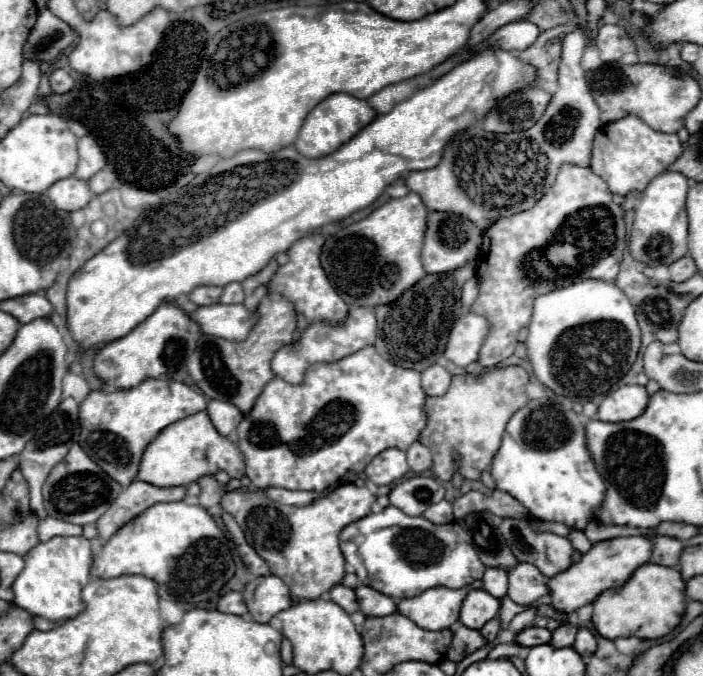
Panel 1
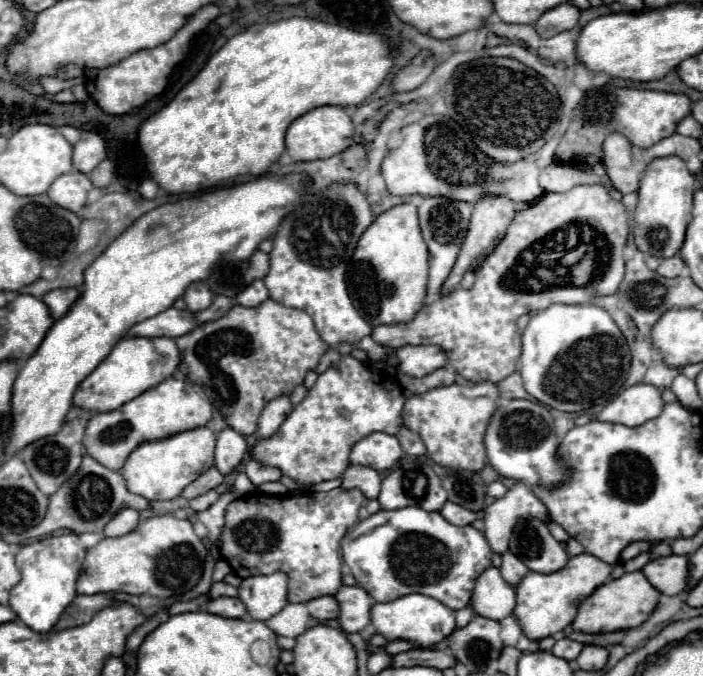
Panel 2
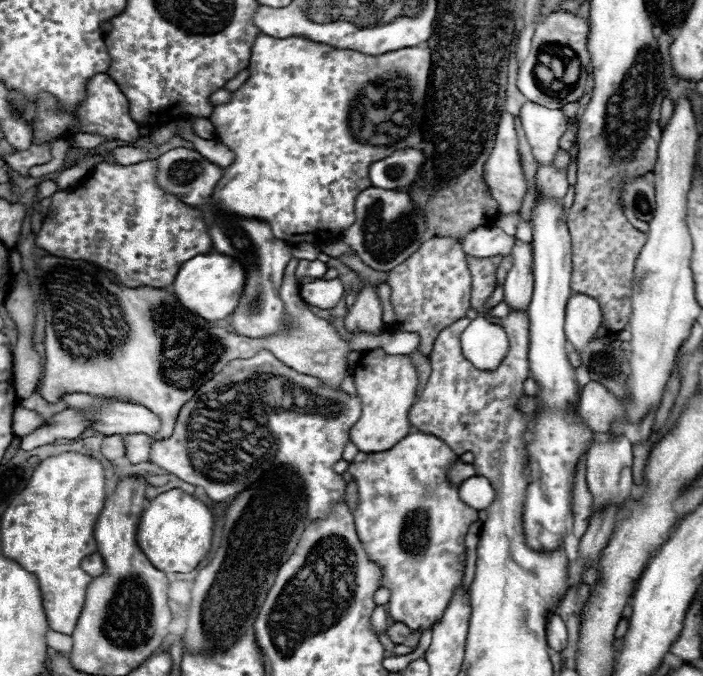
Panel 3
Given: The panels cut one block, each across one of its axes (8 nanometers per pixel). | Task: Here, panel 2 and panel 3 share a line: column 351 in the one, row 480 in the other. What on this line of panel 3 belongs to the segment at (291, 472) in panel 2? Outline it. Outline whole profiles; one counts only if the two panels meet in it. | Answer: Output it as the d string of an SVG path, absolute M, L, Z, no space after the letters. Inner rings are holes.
M410 432L394 448L370 454L364 462L352 462L348 468L358 484L358 504L352 512L358 538L368 558L384 570L382 586L392 592L388 600L390 616L406 624L412 632L426 632L442 618L464 576L464 538L470 524L478 520L478 510L464 504L458 496L458 486L448 480L448 470L456 458L458 456L440 438L424 432Z

